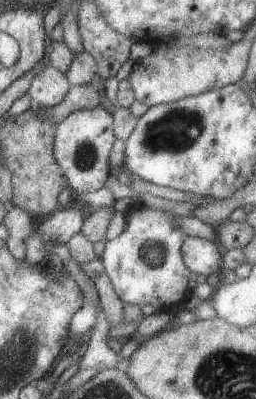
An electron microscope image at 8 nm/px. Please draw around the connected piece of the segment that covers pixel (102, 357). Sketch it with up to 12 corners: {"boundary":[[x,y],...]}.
{"boundary":[[97,313],[87,336],[78,369],[124,371],[118,357],[103,339],[109,323]]}

